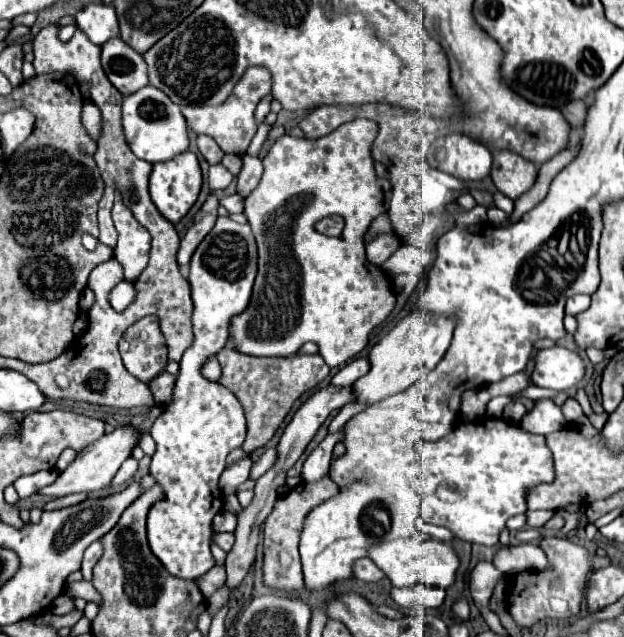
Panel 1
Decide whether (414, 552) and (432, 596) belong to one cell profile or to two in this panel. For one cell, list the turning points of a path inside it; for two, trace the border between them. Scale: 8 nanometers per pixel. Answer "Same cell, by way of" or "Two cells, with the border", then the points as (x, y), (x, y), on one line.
Two cells, with the border (393, 587), (404, 588), (411, 587), (412, 585), (422, 584), (427, 585), (428, 587), (439, 587), (440, 589), (445, 590)

